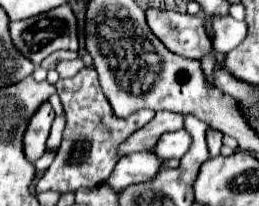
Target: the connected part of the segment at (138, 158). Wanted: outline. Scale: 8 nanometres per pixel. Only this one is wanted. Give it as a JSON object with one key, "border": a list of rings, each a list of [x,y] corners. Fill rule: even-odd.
{"border":[[[135,152],[129,154],[129,158],[121,158],[115,170],[111,172],[111,178],[103,184],[113,186],[113,190],[123,190],[131,184],[149,180],[151,176],[157,174],[157,168],[159,168],[159,158],[155,158],[155,154]]]}

